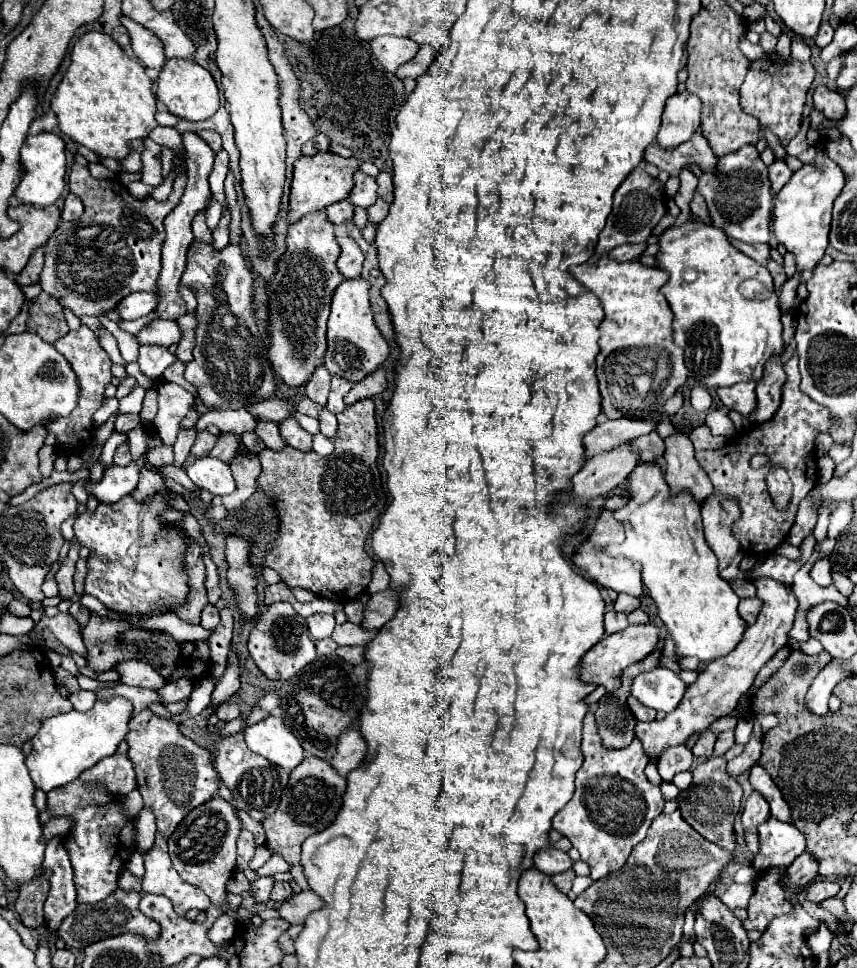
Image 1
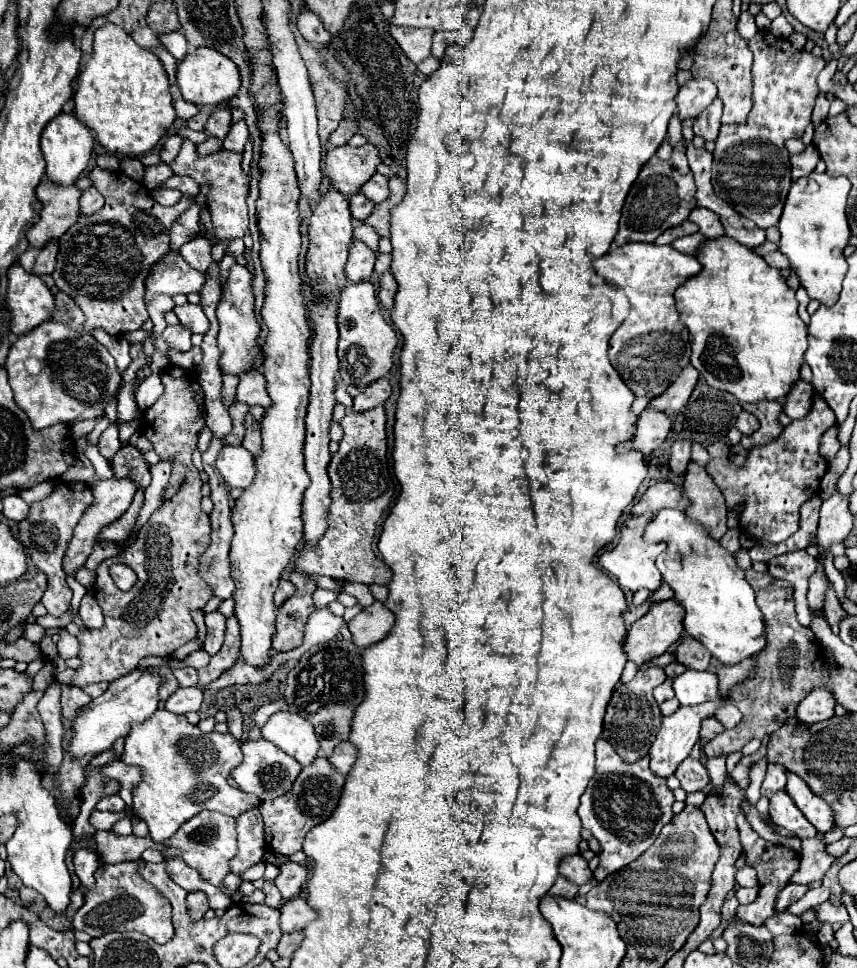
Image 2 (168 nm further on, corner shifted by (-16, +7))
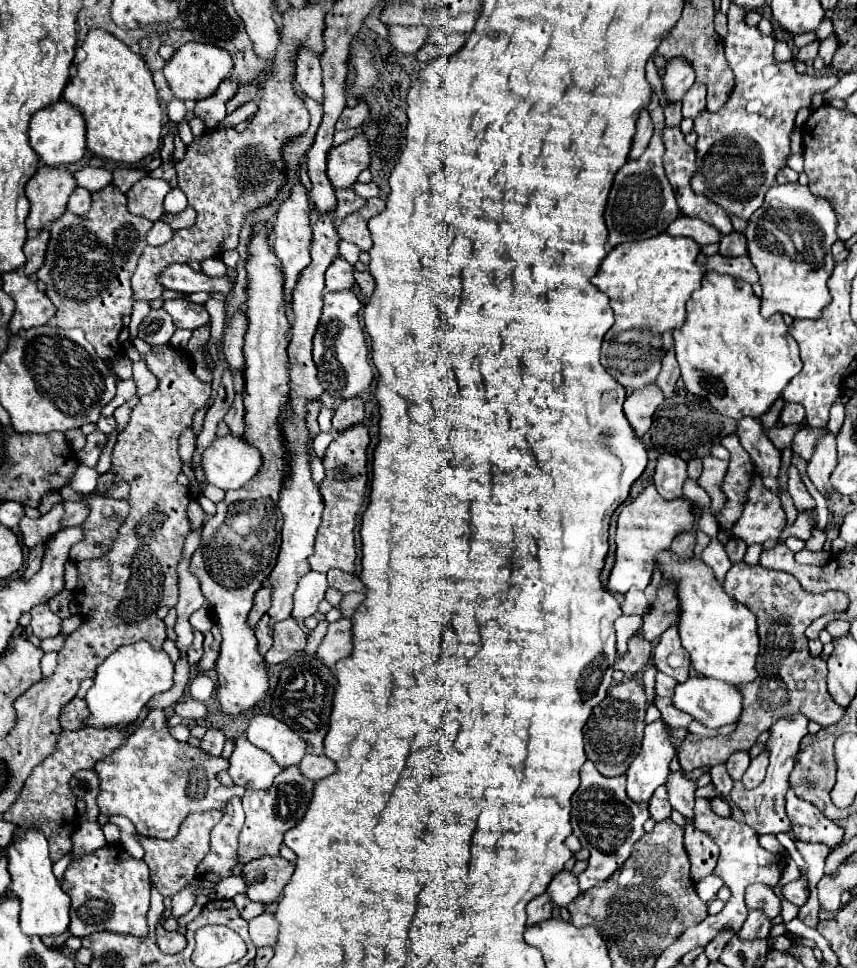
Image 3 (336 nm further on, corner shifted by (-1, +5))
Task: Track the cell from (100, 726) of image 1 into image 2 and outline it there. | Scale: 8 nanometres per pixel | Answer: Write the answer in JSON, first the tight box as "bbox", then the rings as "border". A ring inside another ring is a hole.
{"bbox":[70,668,164,758],"border":[[[134,668],[132,672],[116,678],[110,682],[108,690],[94,698],[86,708],[82,708],[72,724],[72,744],[70,744],[70,754],[74,758],[86,756],[86,754],[100,754],[112,748],[116,738],[128,736],[132,724],[148,720],[160,702],[158,690],[162,686],[164,678],[158,672],[152,672],[150,668]]]}

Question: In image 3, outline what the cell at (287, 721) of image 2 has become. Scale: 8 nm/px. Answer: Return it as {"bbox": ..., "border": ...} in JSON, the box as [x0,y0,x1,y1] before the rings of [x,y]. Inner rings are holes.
{"bbox":[247,716,305,768],"border":[[[253,716],[247,726],[247,738],[257,748],[269,752],[281,768],[299,764],[305,756],[305,742],[275,716]]]}

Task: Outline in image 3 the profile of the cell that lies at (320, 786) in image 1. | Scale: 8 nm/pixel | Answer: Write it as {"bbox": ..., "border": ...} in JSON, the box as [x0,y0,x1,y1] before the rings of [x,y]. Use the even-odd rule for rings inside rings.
{"bbox":[239,766,315,862],"border":[[[297,766],[285,768],[267,790],[247,790],[243,796],[243,808],[247,814],[245,826],[239,834],[239,860],[249,862],[263,856],[277,856],[283,844],[283,832],[297,826],[307,812],[307,806],[313,798],[315,782],[303,778]]]}

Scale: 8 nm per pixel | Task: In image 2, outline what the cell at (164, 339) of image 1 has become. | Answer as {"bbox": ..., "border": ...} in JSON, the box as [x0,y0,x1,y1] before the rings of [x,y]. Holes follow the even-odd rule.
{"bbox":[174,304,208,334],"border":[[[184,304],[184,306],[174,306],[174,312],[176,312],[176,316],[178,316],[178,320],[180,322],[184,322],[192,332],[196,332],[196,334],[206,334],[206,330],[208,330],[208,318],[206,318],[206,314],[202,312],[202,308],[200,306],[194,306],[194,304]]]}

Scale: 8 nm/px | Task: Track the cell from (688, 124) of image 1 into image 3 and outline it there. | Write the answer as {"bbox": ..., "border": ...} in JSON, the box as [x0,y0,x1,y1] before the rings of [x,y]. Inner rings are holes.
{"bbox":[663,58,695,104],"border":[[[681,58],[667,62],[663,86],[665,86],[665,96],[667,96],[669,104],[681,102],[693,84],[695,84],[695,72],[689,66],[689,62],[685,62]]]}

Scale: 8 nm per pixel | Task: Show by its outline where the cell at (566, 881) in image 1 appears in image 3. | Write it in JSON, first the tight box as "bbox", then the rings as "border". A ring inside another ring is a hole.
{"bbox":[527,892,553,926],"border":[[[547,892],[539,894],[539,896],[533,898],[533,900],[529,902],[529,906],[527,906],[527,916],[529,916],[529,918],[527,918],[527,926],[551,918],[551,910],[553,910],[553,902],[551,902],[549,894],[547,894]]]}

